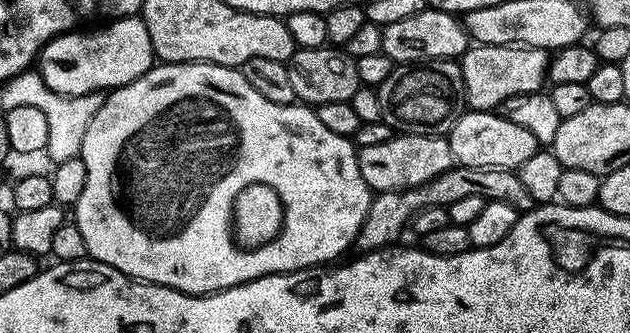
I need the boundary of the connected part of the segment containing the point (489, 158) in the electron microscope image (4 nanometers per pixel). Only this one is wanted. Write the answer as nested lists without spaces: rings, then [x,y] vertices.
[[[466,110],[454,122],[454,126],[446,137],[453,161],[465,168],[511,168],[519,169],[526,158],[530,158],[538,150],[534,134],[518,122],[510,122],[499,111],[474,112]]]

